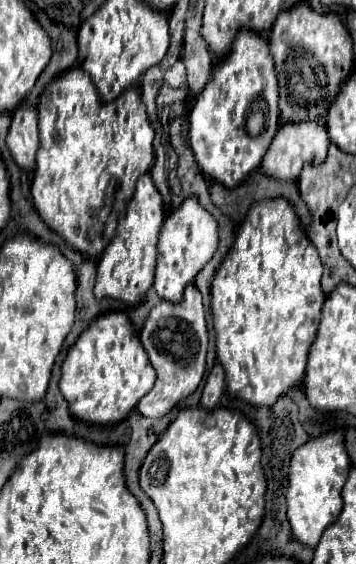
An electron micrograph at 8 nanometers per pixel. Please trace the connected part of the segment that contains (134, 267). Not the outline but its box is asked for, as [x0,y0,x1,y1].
[95,175,165,305]

